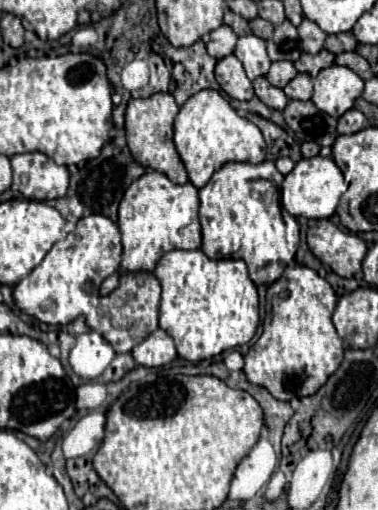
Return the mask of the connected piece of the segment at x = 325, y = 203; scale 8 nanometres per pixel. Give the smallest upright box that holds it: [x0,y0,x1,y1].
[282,157,348,219]

